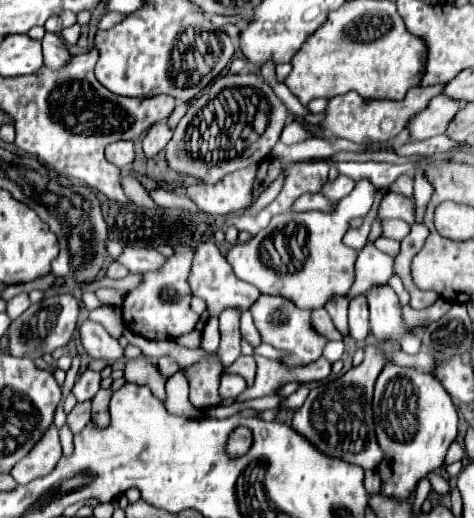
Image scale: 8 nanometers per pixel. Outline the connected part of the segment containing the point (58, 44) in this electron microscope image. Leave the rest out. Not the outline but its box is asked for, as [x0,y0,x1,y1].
[41,33,71,69]

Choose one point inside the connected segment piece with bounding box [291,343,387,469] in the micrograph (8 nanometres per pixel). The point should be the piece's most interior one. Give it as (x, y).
(336, 417)

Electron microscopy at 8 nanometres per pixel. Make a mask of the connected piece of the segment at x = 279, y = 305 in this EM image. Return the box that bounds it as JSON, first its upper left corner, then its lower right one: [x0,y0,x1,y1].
[251,295,327,365]

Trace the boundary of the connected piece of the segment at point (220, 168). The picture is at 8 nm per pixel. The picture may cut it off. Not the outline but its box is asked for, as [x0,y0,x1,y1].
[165,73,287,183]

